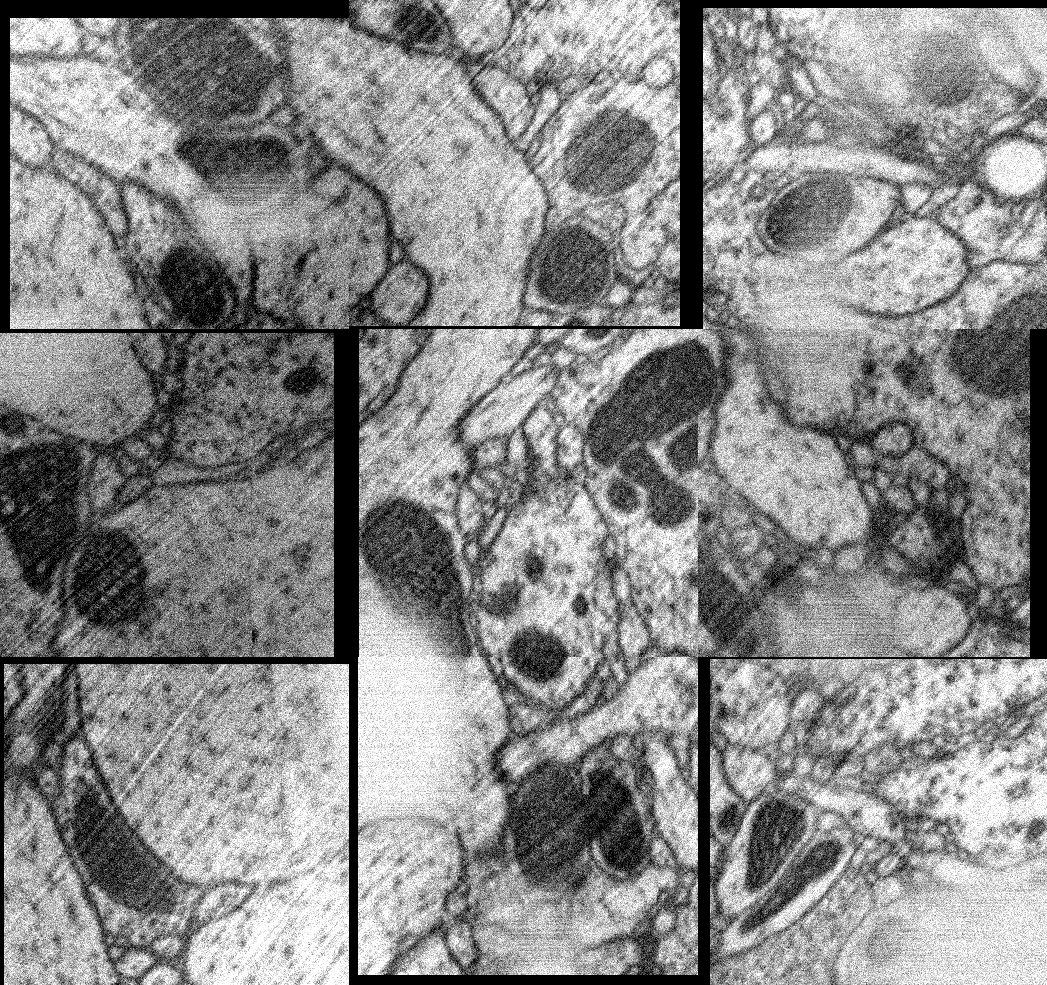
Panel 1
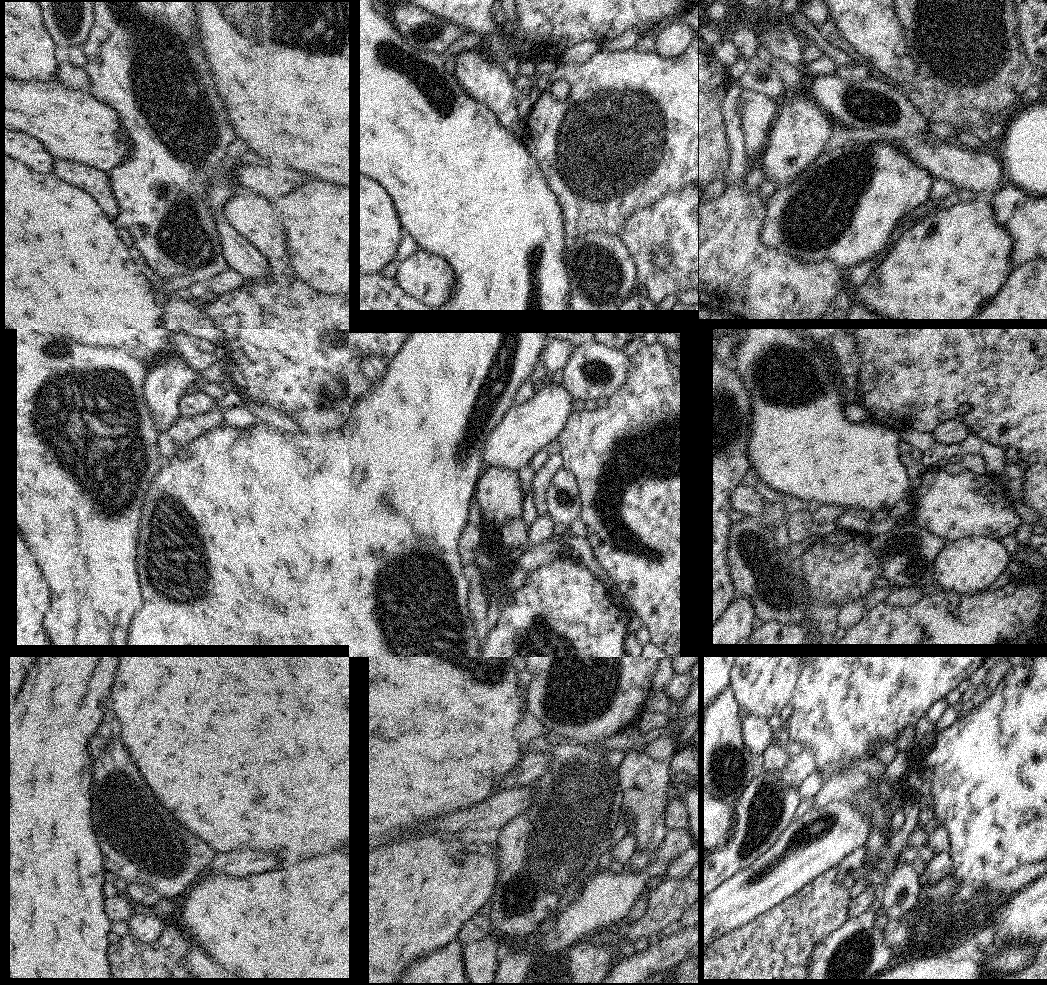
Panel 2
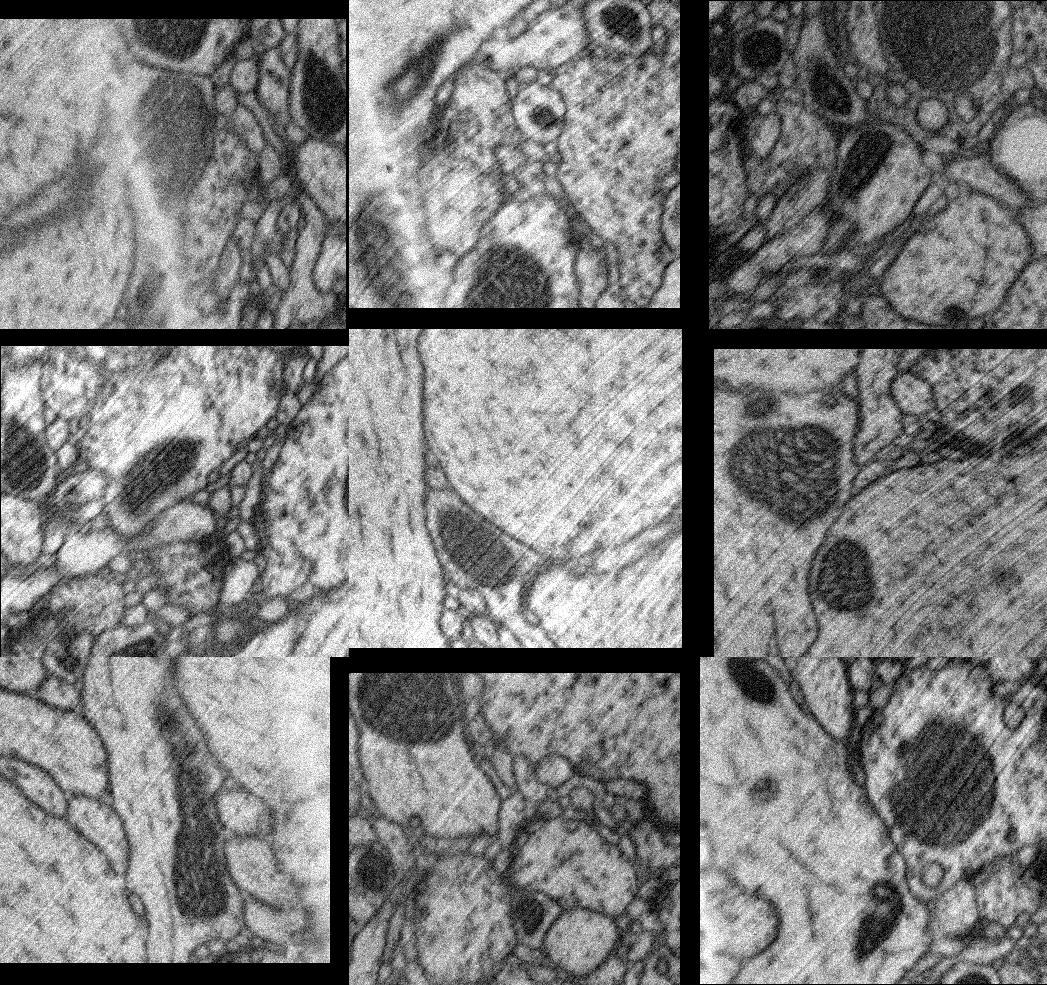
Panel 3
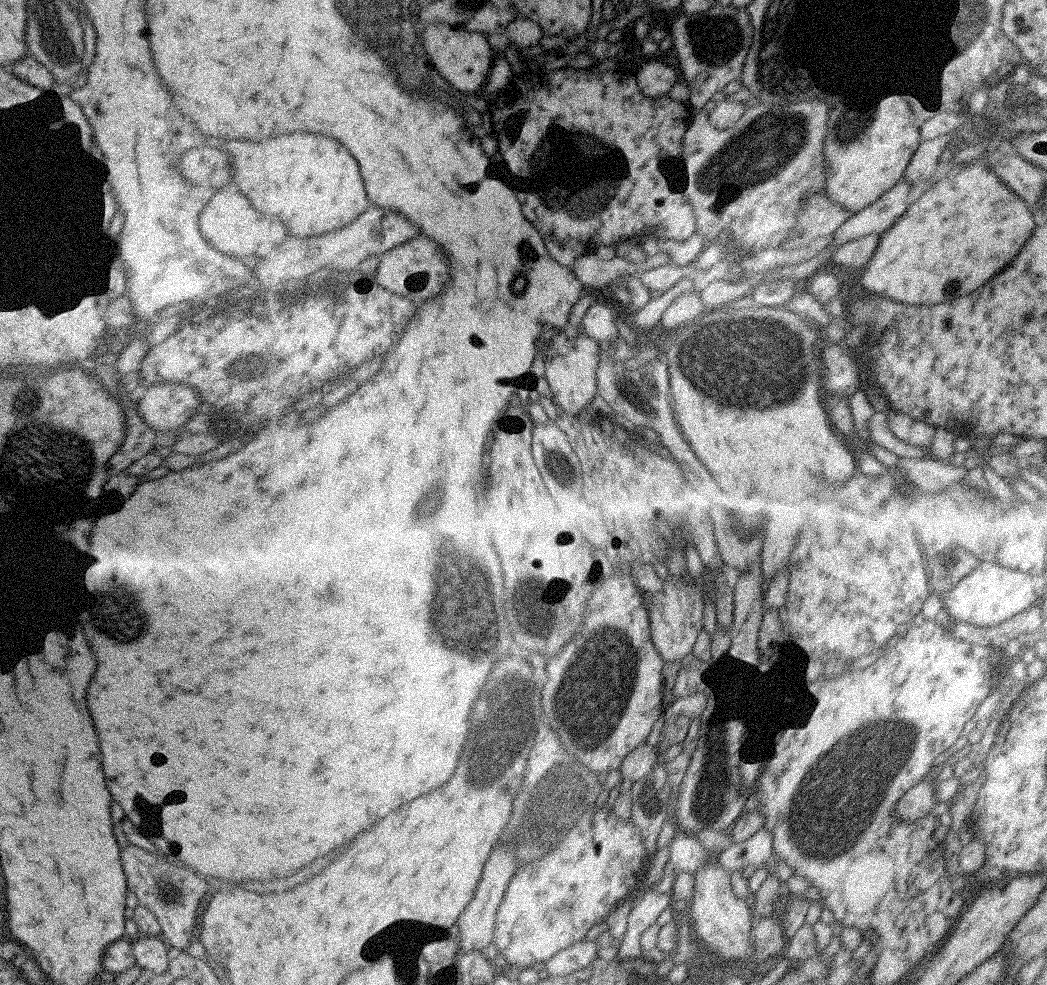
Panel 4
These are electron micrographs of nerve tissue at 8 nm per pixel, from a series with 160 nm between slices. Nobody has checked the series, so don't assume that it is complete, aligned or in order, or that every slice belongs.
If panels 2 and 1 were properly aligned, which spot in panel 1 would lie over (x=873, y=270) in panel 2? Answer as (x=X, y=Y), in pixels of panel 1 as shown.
(x=850, y=265)

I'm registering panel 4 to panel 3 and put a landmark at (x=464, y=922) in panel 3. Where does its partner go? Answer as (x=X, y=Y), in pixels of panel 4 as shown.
(x=861, y=582)

